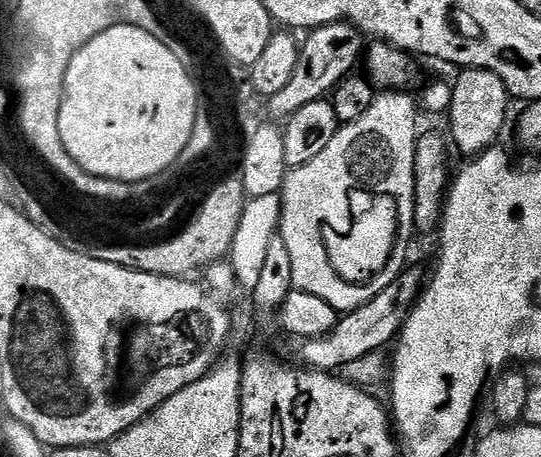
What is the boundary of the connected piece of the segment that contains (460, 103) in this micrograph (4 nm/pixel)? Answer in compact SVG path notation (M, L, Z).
M466 68L455 73L456 81L451 81L450 87L452 90L452 97L450 98L450 102L448 103L448 110L446 113L446 119L448 119L448 132L447 135L450 137L451 143L454 145L456 143L456 148L458 151L464 155L464 158L475 158L480 155L480 153L484 152L488 148L493 147L497 143L496 140L500 136L500 131L504 128L504 123L508 120L508 103L510 103L510 97L508 91L506 90L506 86L502 82L502 78L498 78L498 74L490 74L490 70L478 70L477 68Z

